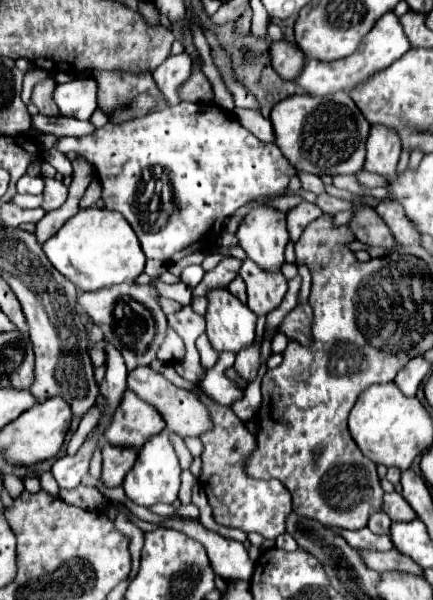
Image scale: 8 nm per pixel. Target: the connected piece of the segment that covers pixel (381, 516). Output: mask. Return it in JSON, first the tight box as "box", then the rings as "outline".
{"box":[368,512,390,534],"outline":[[[376,512],[370,522],[368,522],[368,528],[374,532],[374,534],[388,534],[390,532],[390,518],[386,516],[386,512]]]}

